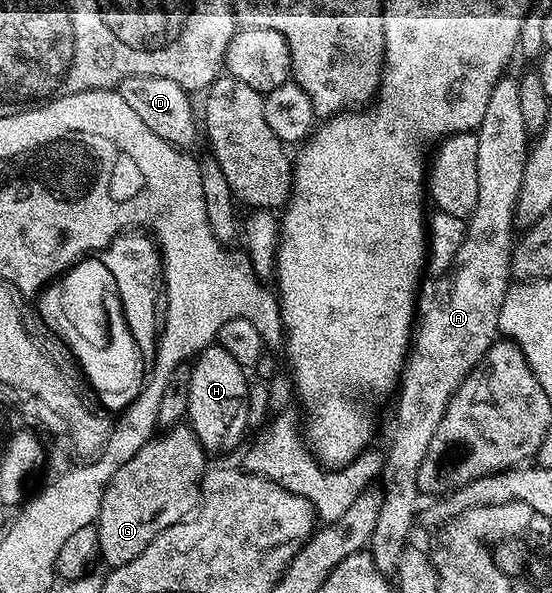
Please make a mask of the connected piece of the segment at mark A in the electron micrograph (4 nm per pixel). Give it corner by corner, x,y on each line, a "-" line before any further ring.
511,77
502,78
496,85
496,89
492,89
492,97
488,97
488,109
484,109
484,121
480,121
480,125
477,129
477,137
479,144
477,146
477,180
479,181
479,200
476,201
475,211
468,218
466,223
466,236
464,241
460,245
460,253
456,253
454,258
454,266
449,271
443,273
442,276
437,280
438,288
434,291
434,300
426,307
426,312
421,312
420,322
417,324
416,330
412,335
412,346
410,348
409,356
406,360
406,365
402,369
402,377
400,380
400,386
397,388
396,396
398,395
398,409
394,413
394,432
390,435
390,448
384,451
385,463
381,470
381,483
386,485
386,491
384,490
384,496
382,498
382,508
380,509
380,517
376,521
376,529
372,529
372,537
368,544
368,550
371,555
374,556
376,561
376,569
380,569
387,575
387,577
393,576
397,572
398,566
400,565
400,557
404,553
404,549
408,545
406,539
410,535
410,530
413,529
414,523
416,527
416,516
419,514
420,506
418,507
418,498
420,498
420,492
418,490
418,469
422,464
422,459
425,457
428,451
428,445
436,429
440,425
440,421
444,417
446,412
446,406
450,404
450,397
456,393
456,389
461,383
466,380
467,375
474,370
475,367
481,363
484,356
488,353
488,349
493,345
499,338
500,332
498,329
498,322
500,321
500,305
504,305
504,297
506,291
510,288
512,282
512,276
510,274
510,252
514,250
516,242
516,212
518,210
518,198
520,197
520,185
524,181
524,165
526,164
526,156
529,155
532,148
531,136
526,134
524,129
524,116
520,113
520,97
518,96
518,82
517,78
510,79

